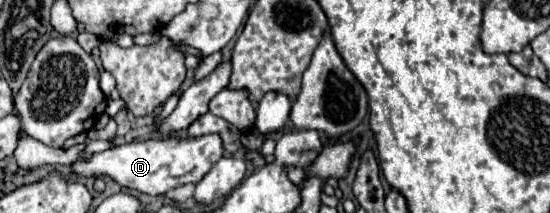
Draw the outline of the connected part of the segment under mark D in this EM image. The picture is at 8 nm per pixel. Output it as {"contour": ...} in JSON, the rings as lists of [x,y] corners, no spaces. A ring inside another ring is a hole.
{"contour":[[[205,134],[199,138],[177,138],[177,136],[149,138],[141,142],[115,146],[101,154],[93,154],[89,160],[81,160],[79,164],[73,164],[73,170],[83,176],[107,174],[121,186],[157,196],[177,186],[183,186],[187,182],[197,184],[223,154],[225,148],[219,134]]]}

